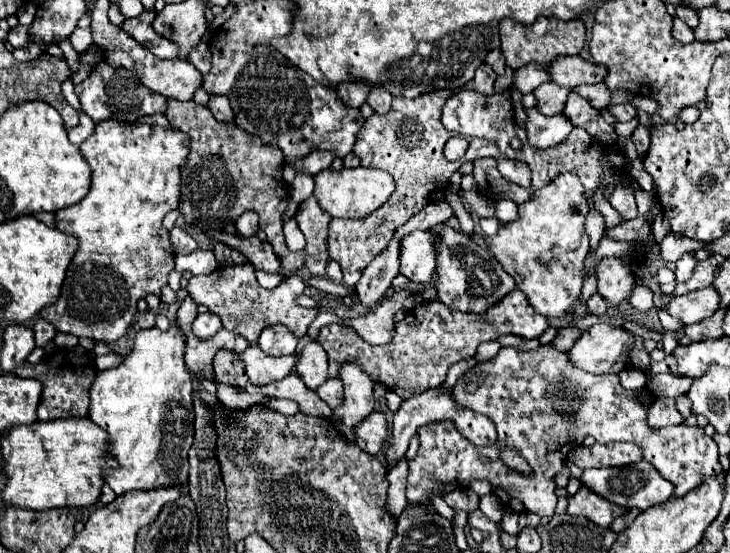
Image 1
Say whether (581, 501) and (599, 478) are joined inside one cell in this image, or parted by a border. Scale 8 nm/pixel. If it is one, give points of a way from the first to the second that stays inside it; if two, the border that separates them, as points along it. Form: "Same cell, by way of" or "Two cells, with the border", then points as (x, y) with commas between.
Two cells, with the border (582, 486), (589, 487), (589, 489), (592, 489), (595, 493), (597, 493), (597, 495), (604, 497), (607, 501), (610, 501), (615, 505), (627, 509)

